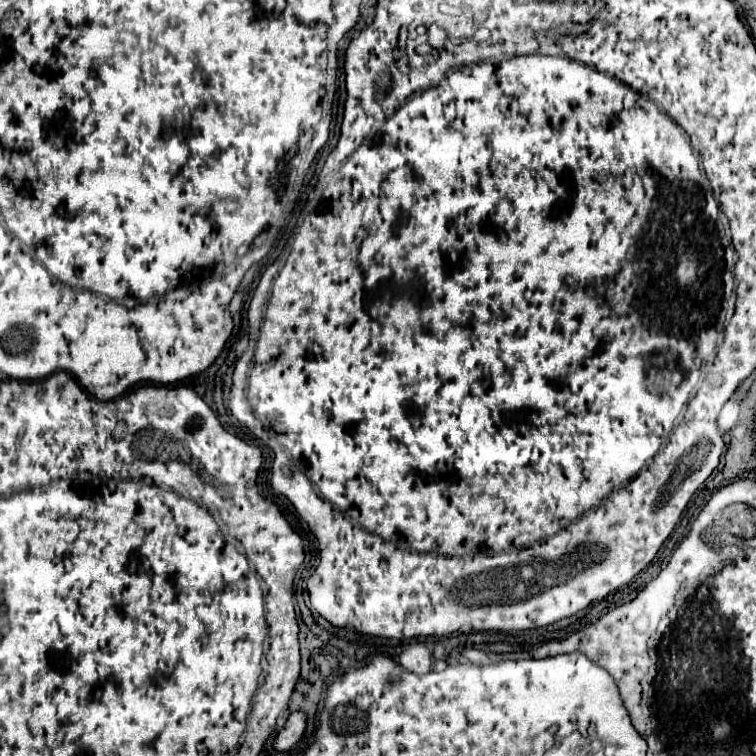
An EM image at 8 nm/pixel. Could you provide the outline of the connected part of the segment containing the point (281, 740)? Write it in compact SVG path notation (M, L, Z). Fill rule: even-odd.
M294 712L294 714L290 714L290 718L286 722L286 728L274 740L274 748L280 750L280 752L292 750L292 746L296 746L302 740L302 736L306 732L306 724L308 724L306 712Z

